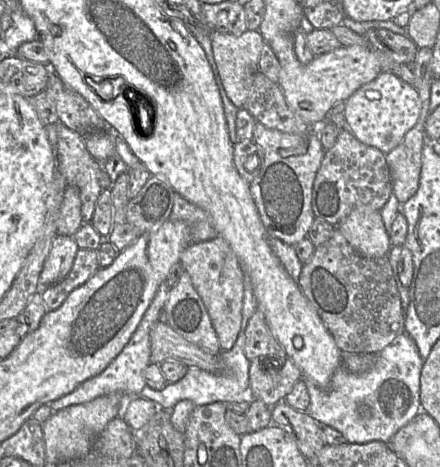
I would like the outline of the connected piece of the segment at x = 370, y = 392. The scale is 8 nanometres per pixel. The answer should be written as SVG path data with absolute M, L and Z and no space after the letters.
M402 333L377 353L374 366L363 373L351 373L340 367L325 388L302 376L310 396L308 414L321 425L339 431L347 443L388 443L400 428L421 411L420 377L424 360L413 339Z

